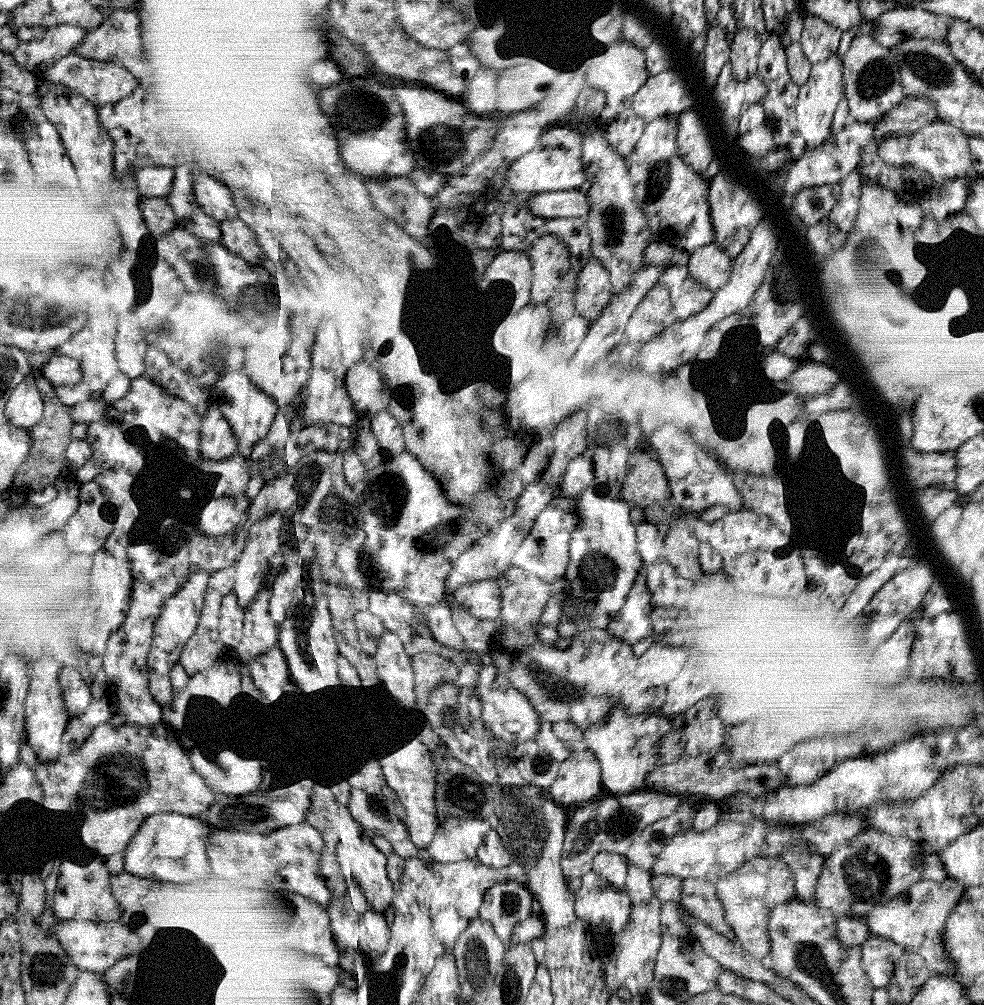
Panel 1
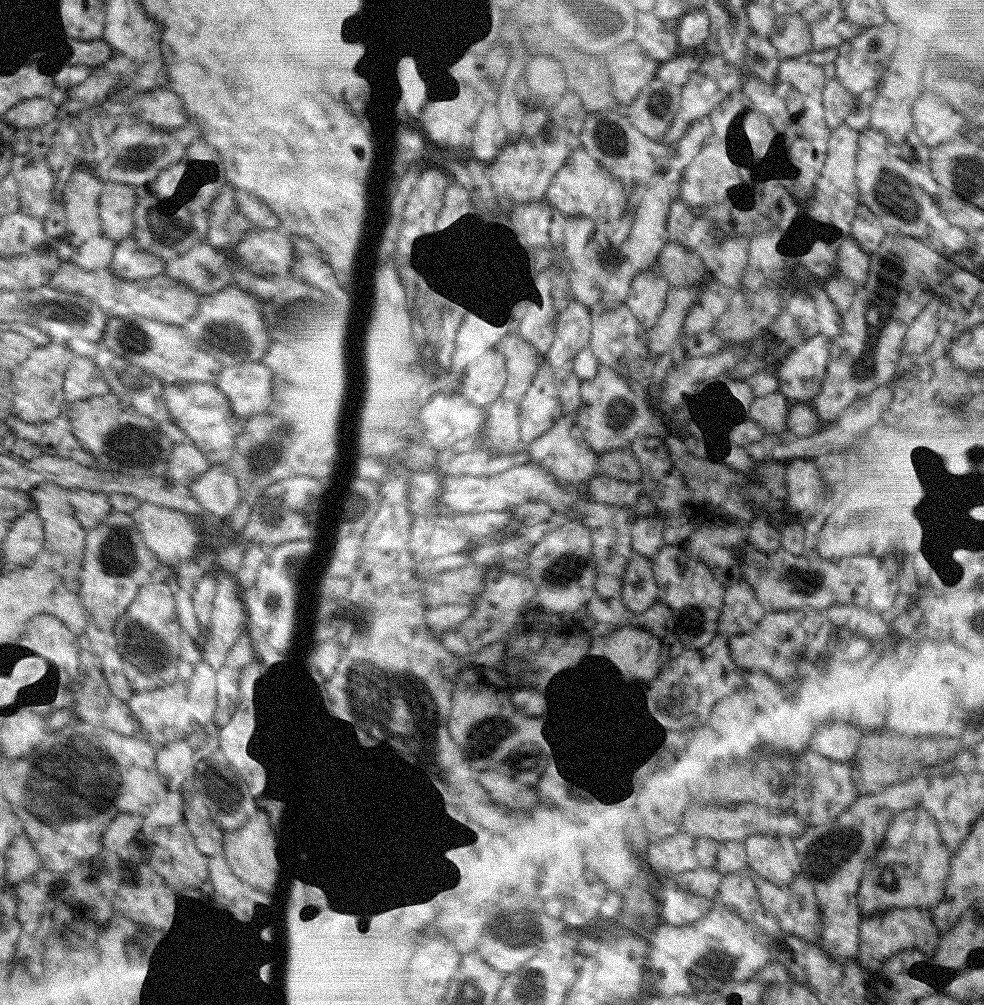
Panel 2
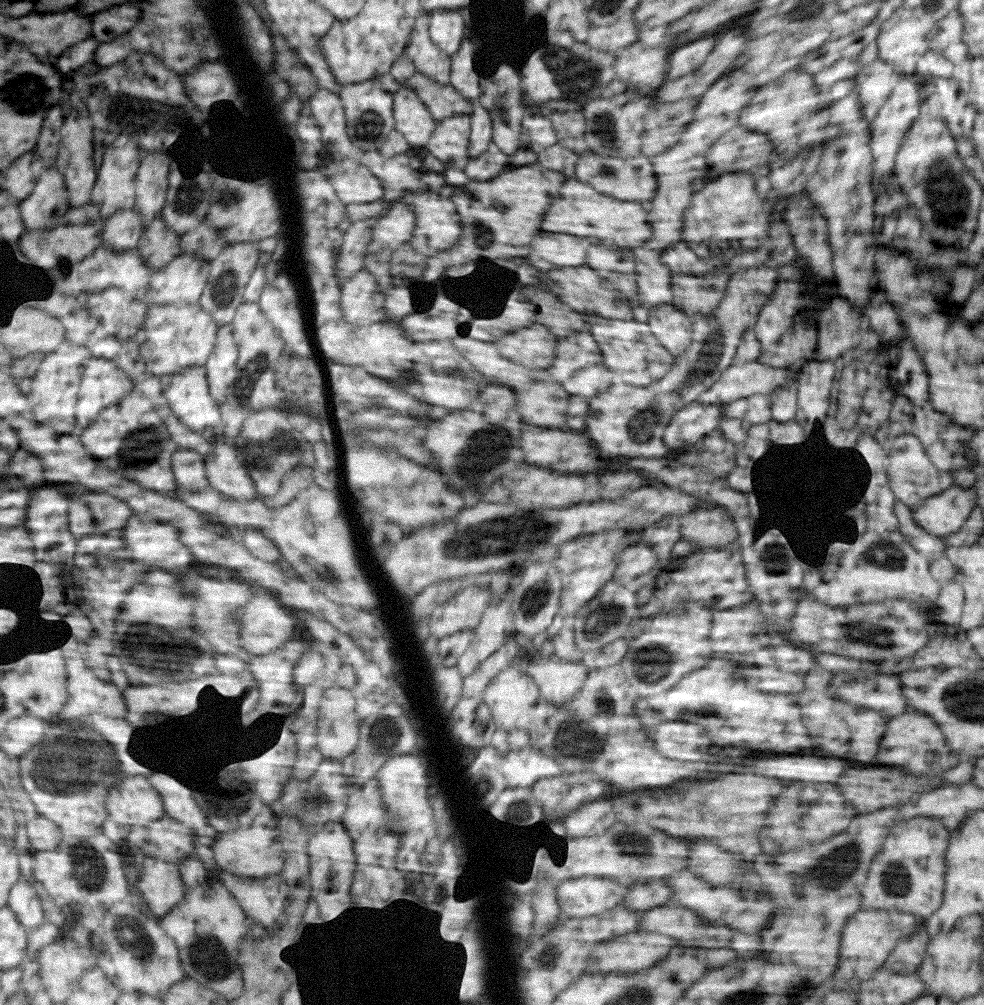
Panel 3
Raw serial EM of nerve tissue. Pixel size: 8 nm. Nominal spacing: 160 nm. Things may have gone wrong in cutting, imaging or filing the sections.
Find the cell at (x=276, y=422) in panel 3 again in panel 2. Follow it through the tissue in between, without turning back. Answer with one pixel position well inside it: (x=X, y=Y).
(x=294, y=510)

